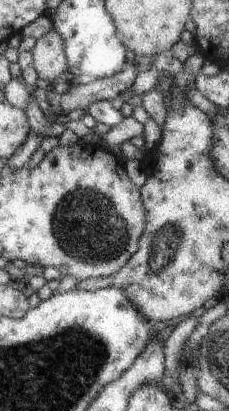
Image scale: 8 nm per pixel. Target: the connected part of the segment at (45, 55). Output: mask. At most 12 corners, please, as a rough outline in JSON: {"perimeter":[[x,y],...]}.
{"perimeter":[[60,34],[36,40],[33,64],[40,84],[49,87],[68,71]]}

